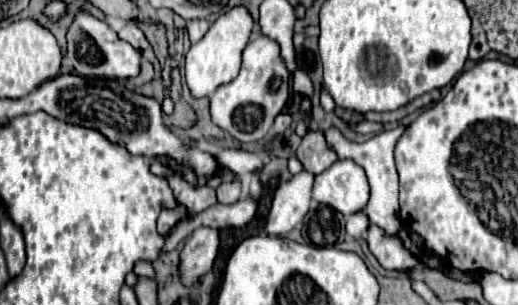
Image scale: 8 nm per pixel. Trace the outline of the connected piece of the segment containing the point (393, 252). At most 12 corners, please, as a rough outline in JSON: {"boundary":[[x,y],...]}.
{"boundary":[[377,225],[367,231],[367,243],[381,267],[411,271],[419,259],[399,237],[387,237]]}

